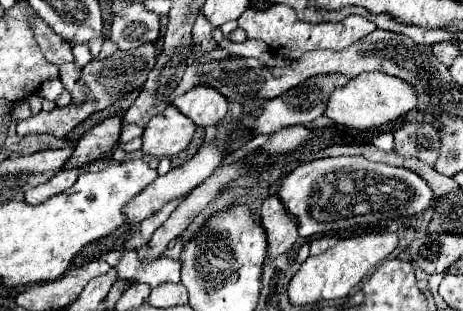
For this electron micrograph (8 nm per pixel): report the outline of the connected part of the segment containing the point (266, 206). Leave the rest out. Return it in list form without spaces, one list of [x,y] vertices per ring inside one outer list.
[[[264,197],[260,199],[260,209],[258,209],[260,217],[262,217],[262,225],[266,229],[266,237],[268,237],[268,257],[266,257],[266,263],[268,259],[276,259],[278,255],[282,255],[284,251],[288,251],[294,241],[298,239],[298,225],[296,225],[296,219],[294,217],[288,217],[288,213],[284,213],[284,205],[280,205],[280,199],[278,197]]]

